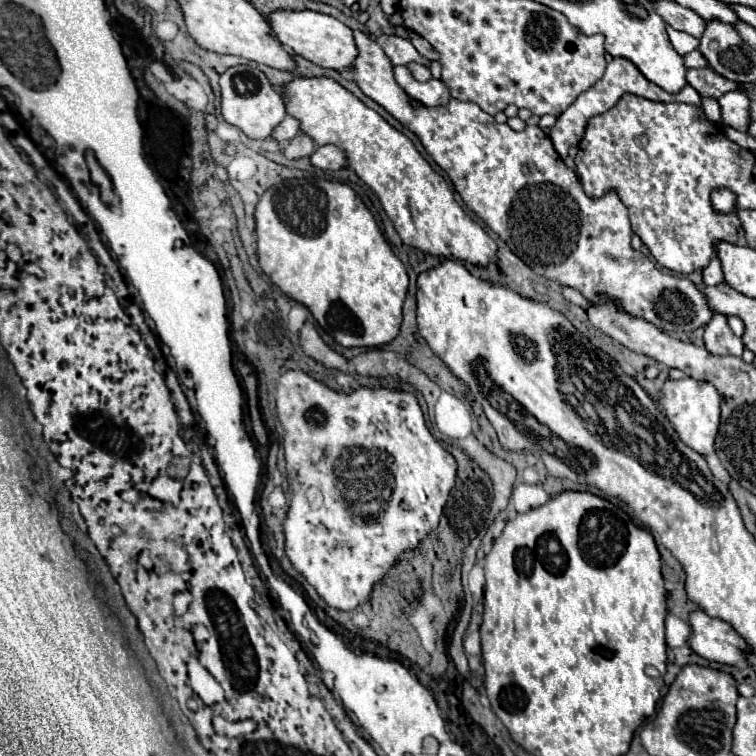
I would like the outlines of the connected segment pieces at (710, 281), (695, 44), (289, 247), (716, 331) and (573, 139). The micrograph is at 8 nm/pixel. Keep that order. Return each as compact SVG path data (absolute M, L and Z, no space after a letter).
M712 258L710 264L704 268L702 274L704 274L704 284L706 284L706 286L714 286L714 284L724 282L722 266L720 266L720 260L718 260L718 258Z
M666 25L666 31L669 39L678 54L685 56L699 47L699 39L696 39L685 32L674 30Z
M286 180L268 188L256 204L258 260L270 280L292 300L304 304L318 324L342 346L384 346L400 330L408 274L380 232L360 196L342 182Z
M712 318L706 324L706 332L704 332L704 344L706 350L718 356L742 356L744 352L744 344L738 336L734 336L734 332L728 326L726 318Z
M614 58L614 60L608 64L604 76L602 76L594 86L590 86L586 92L582 92L582 94L576 98L576 102L574 102L566 112L562 112L562 114L558 116L558 122L556 122L556 124L552 126L552 130L550 130L550 140L552 140L554 148L556 148L556 152L558 152L562 158L566 158L566 156L568 156L568 148L570 148L570 146L576 146L576 144L580 142L580 138L582 138L582 134L584 134L584 128L586 128L586 122L588 122L592 116L598 116L598 114L610 110L610 108L620 100L620 96L624 96L624 94L636 94L636 96L642 96L642 98L648 98L648 100L654 100L654 102L656 102L656 100L660 100L660 102L686 102L686 104L700 106L700 96L698 96L698 92L696 92L692 86L682 88L682 92L678 92L678 94L670 94L670 92L666 92L666 90L660 90L660 88L658 88L656 84L652 84L650 80L646 80L646 78L638 72L638 68L636 68L632 62L628 62L628 60L624 60L624 58Z

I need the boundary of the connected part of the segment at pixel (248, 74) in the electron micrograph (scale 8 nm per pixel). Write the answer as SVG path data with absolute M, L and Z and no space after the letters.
M240 64L240 66L228 68L220 76L220 88L222 88L222 108L220 110L222 110L224 120L228 124L240 128L248 138L264 140L264 138L272 136L276 126L288 114L282 94L278 94L274 90L272 82L268 80L268 76L262 70L258 70L250 64Z

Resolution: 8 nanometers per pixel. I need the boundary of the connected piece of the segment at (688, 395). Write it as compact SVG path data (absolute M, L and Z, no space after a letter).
M684 378L678 382L666 380L662 392L664 392L662 406L668 414L668 420L674 424L678 436L682 438L682 442L700 454L712 454L714 438L716 438L718 426L720 426L720 394L718 394L718 390L710 382Z

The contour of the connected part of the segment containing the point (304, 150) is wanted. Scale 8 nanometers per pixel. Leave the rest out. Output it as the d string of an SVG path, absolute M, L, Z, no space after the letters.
M300 132L296 138L292 138L284 148L286 158L292 158L292 160L310 156L312 152L314 152L314 140L310 140L310 136L306 136L304 132Z

